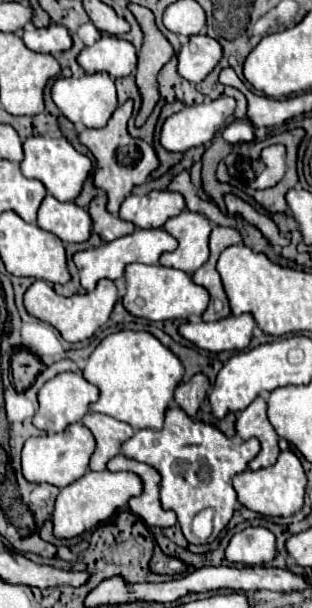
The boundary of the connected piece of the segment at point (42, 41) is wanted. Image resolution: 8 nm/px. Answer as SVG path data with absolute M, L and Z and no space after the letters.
M51 23L49 27L43 27L43 29L25 31L23 33L23 43L31 51L55 55L55 53L71 49L71 35L67 33L67 29Z

